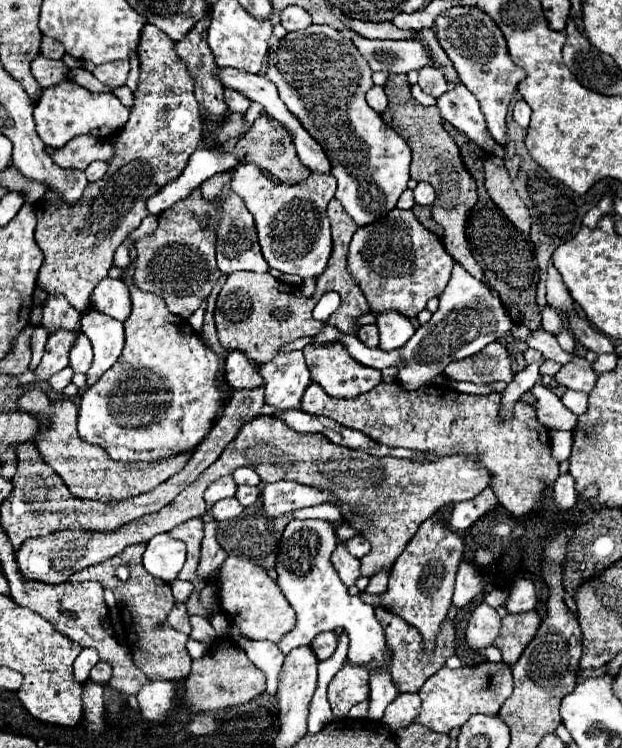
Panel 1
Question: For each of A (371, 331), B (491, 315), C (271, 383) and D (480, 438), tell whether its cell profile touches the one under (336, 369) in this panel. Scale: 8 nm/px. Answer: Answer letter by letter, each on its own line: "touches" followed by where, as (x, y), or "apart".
A: apart
B: touches (348, 354)
C: touches (307, 365)
D: touches (343, 397)

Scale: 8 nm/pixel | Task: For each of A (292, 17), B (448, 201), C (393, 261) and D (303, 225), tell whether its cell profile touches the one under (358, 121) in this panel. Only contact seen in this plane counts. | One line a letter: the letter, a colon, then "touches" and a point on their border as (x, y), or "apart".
A: touches (300, 29)
B: touches (402, 139)
C: touches (379, 219)
D: touches (336, 182)

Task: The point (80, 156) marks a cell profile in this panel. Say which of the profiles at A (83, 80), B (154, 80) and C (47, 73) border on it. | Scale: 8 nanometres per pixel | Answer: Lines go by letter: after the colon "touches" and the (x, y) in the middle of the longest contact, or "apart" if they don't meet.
A: apart
B: touches (111, 151)
C: apart

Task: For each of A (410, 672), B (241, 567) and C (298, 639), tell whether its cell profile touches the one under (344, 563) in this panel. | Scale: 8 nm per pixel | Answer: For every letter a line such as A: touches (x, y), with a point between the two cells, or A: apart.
A: apart
B: apart
C: touches (334, 566)

